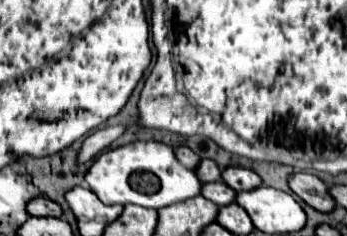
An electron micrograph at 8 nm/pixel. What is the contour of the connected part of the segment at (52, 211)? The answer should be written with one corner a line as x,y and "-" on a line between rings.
39,196
39,198
31,200
27,212
31,216
53,216
53,218
61,218
61,214
63,214
61,206
57,202
53,202
53,200
45,198
45,196

